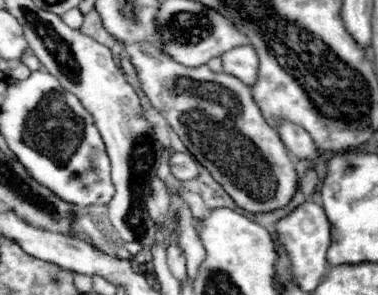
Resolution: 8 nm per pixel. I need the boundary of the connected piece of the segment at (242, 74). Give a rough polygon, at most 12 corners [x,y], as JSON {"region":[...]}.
{"region":[[253,46],[223,54],[223,70],[241,82],[257,82],[259,58]]}

